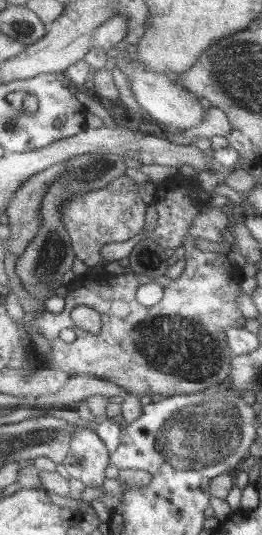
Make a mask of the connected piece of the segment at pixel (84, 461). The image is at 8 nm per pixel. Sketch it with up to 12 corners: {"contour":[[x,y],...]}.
{"contour":[[73,425],[68,476],[100,487],[109,452],[92,427]]}

